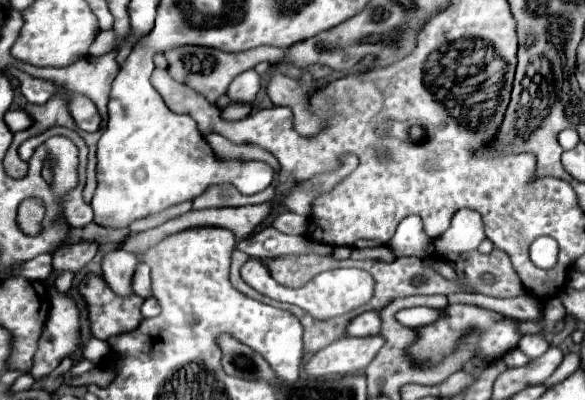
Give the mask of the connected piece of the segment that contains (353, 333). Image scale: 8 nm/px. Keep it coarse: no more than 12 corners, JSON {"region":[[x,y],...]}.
{"region":[[366,311],[350,319],[346,335],[378,335],[380,317]]}

